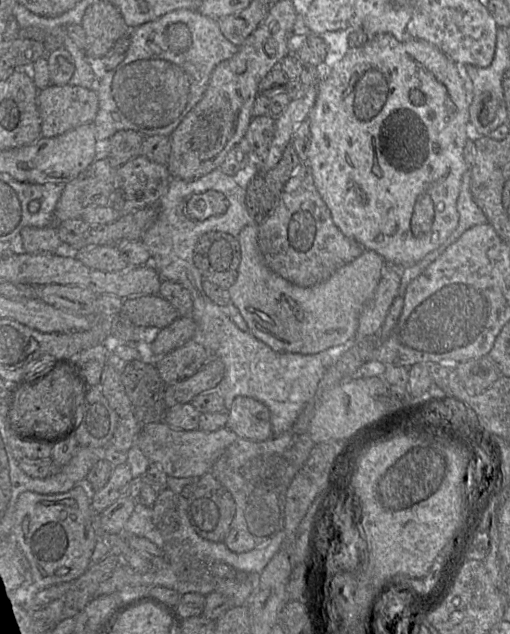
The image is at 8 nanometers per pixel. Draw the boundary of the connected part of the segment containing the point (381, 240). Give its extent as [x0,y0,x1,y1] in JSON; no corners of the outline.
[306,34,469,268]

